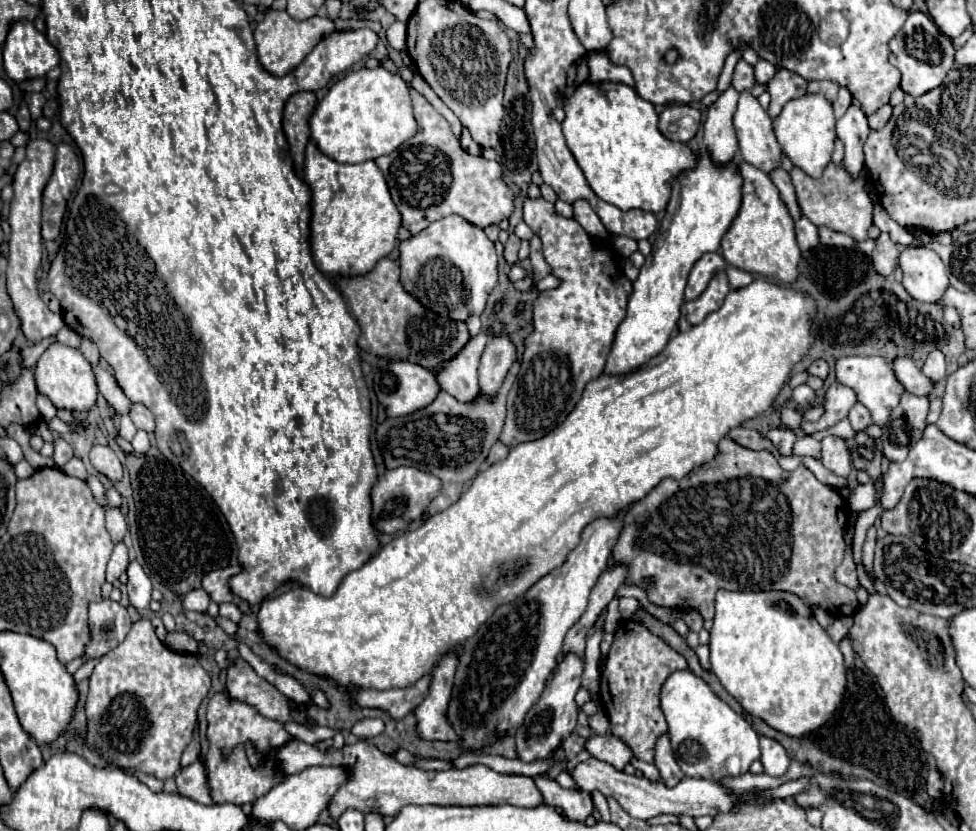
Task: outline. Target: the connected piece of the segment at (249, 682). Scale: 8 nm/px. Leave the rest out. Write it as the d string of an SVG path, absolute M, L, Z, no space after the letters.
M241 657L231 659L227 669L227 691L235 701L255 707L257 713L267 719L283 723L291 719L289 699L267 679L259 677Z

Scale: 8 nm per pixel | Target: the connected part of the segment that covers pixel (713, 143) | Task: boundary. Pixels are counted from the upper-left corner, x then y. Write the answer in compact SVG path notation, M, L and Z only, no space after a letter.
M729 87L719 95L719 99L709 107L705 119L705 149L711 153L713 161L727 163L737 155L737 135L733 127L733 113L737 107L739 91Z

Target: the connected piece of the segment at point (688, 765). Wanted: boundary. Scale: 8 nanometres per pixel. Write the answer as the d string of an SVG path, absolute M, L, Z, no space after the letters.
M677 671L669 675L661 689L661 709L669 725L675 759L687 777L711 781L737 777L747 773L749 765L759 759L759 735L753 727L691 671Z

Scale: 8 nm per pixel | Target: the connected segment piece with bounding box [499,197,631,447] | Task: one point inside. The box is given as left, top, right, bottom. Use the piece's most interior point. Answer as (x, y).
(574, 325)

